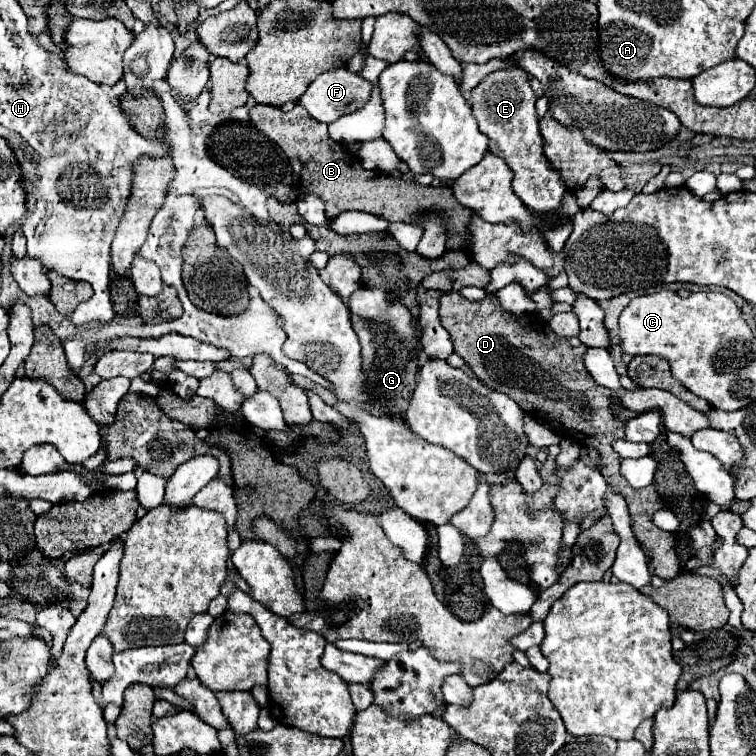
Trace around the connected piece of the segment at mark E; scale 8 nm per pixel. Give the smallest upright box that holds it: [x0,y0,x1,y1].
[469,69,565,215]

